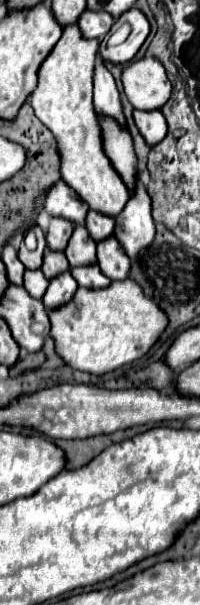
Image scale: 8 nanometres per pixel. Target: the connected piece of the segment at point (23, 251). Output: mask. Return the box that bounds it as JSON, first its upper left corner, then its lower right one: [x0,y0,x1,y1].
[20,227,46,269]

